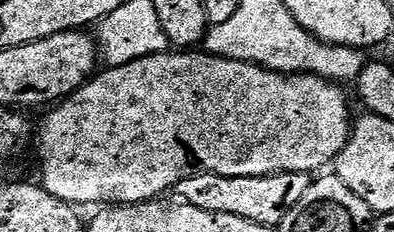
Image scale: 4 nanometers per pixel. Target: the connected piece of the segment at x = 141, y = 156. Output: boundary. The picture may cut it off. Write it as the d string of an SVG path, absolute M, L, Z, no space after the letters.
M180 49L175 53L161 53L142 57L138 61L130 61L121 67L108 67L88 80L69 95L61 99L51 108L52 111L38 127L38 143L40 139L40 176L39 182L54 197L73 205L80 203L100 203L96 205L119 205L121 203L146 203L161 198L163 191L171 192L183 179L196 174L214 173L222 177L266 177L278 173L320 173L327 165L335 164L338 153L346 145L352 132L354 115L348 112L348 99L344 96L345 88L330 79L317 75L283 75L280 71L267 71L256 63L243 63L237 59L223 59L221 55L199 53L192 55L191 50Z

